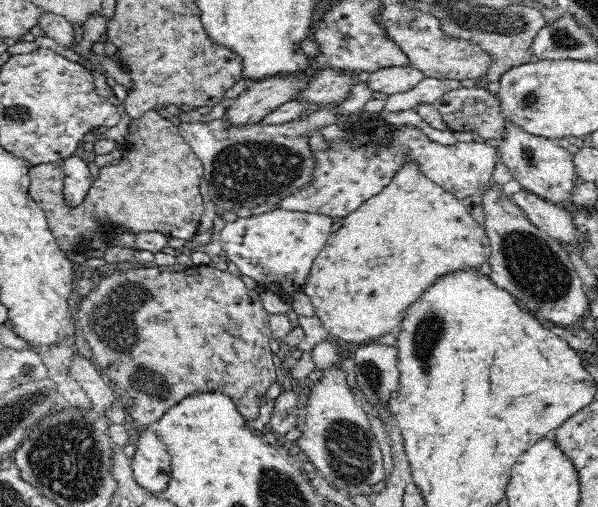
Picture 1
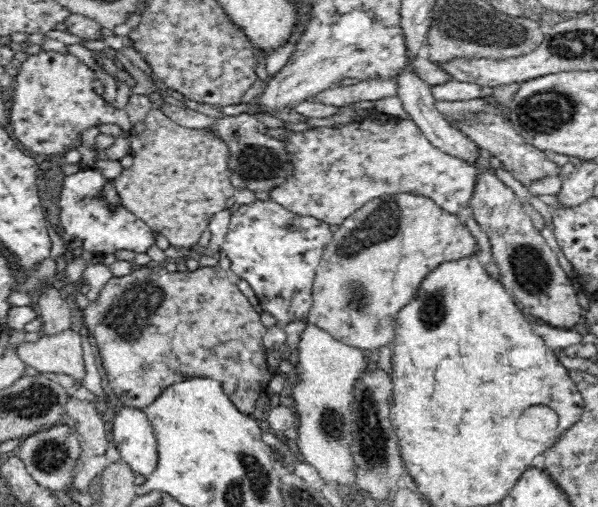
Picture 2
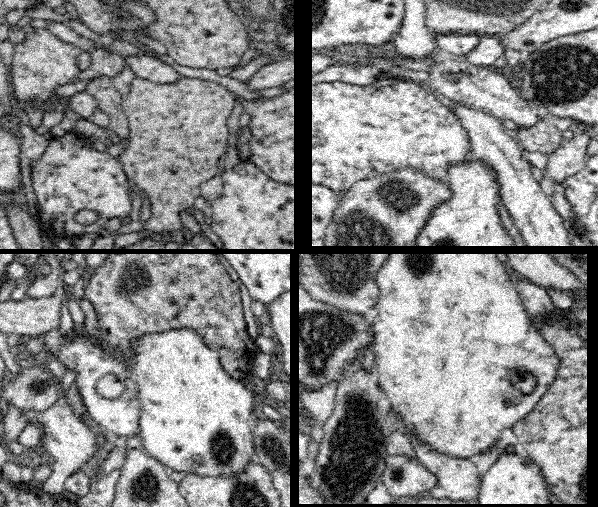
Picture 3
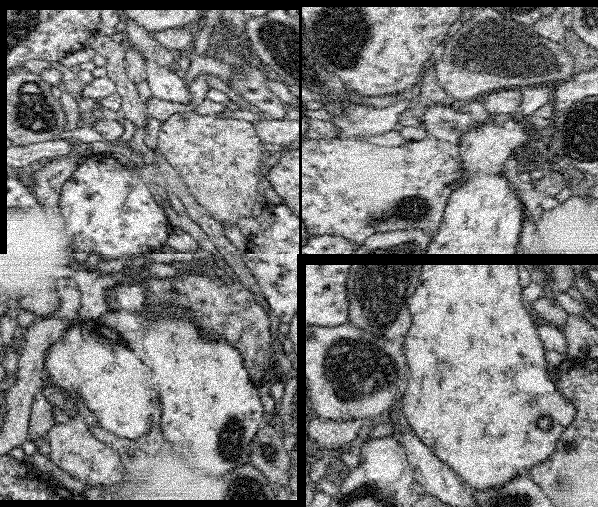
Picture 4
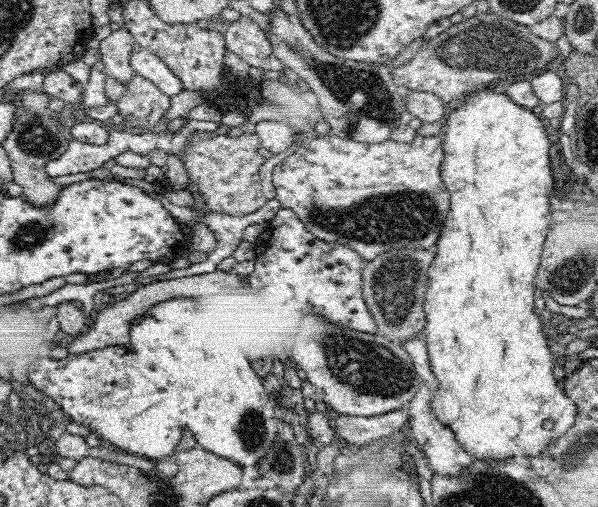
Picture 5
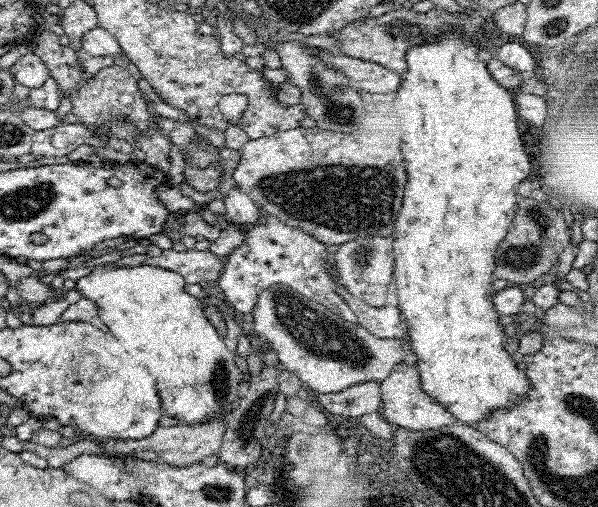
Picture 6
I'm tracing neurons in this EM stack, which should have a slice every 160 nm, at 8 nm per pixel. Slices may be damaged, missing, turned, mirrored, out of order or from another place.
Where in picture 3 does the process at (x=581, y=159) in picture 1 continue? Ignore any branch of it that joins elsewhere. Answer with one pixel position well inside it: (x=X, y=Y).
(x=570, y=159)

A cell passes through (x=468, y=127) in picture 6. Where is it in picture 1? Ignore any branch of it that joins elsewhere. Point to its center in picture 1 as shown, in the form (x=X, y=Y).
(x=478, y=374)

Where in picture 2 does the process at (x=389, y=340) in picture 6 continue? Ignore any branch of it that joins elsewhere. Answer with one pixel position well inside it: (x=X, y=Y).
(x=327, y=370)

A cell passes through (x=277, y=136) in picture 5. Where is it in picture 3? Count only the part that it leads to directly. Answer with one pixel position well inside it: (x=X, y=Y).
(x=273, y=76)

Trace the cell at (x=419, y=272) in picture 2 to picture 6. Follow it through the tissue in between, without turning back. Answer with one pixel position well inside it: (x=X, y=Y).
(x=366, y=265)

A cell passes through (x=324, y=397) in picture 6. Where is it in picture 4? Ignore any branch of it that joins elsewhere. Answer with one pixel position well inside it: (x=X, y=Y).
(x=333, y=434)

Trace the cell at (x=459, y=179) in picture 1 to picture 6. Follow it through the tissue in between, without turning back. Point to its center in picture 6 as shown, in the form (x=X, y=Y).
(x=337, y=187)

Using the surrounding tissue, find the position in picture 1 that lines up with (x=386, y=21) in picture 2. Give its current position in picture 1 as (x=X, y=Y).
(x=375, y=18)

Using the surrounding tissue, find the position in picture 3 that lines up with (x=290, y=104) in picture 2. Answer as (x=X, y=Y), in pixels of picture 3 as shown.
(x=279, y=72)

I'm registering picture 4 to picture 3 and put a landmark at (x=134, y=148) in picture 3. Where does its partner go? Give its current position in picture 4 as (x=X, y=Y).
(x=168, y=176)

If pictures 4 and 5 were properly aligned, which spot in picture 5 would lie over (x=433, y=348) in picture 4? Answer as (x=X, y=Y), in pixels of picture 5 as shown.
(x=450, y=359)

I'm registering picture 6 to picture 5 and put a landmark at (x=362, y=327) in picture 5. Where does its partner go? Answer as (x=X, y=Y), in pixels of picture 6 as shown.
(x=331, y=309)

